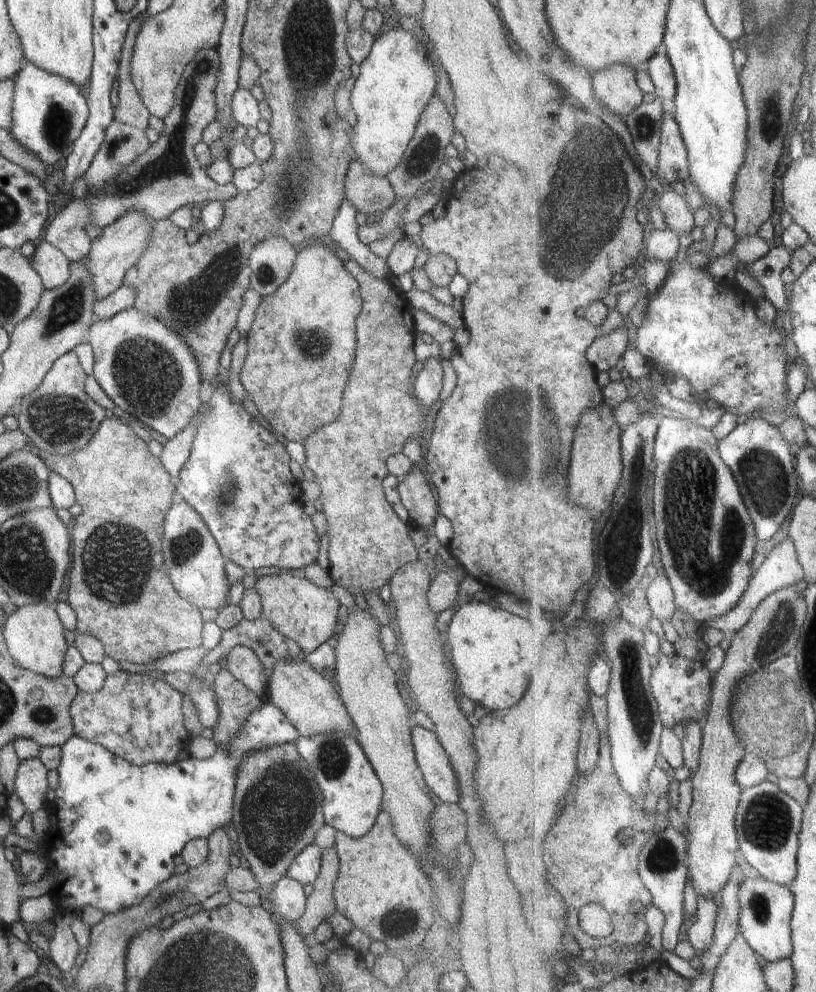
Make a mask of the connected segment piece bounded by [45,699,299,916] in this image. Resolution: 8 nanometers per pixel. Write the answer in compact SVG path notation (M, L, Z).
M263 699L260 710L252 712L248 716L248 720L244 722L244 728L240 728L240 732L234 736L234 740L228 744L228 748L217 748L216 753L207 760L197 759L196 757L189 756L187 759L179 760L174 764L162 764L162 762L149 762L144 766L130 764L127 760L112 754L103 746L90 742L89 740L73 735L68 742L61 746L61 761L58 765L57 772L59 778L59 786L55 789L56 798L52 802L51 809L49 810L50 828L46 832L45 842L47 844L46 854L47 859L47 874L50 874L52 882L50 882L49 896L54 901L57 912L68 912L74 916L80 916L85 906L94 906L95 909L102 910L104 915L114 914L120 912L124 908L136 906L144 900L148 892L152 892L158 884L166 882L168 878L176 874L174 869L173 858L176 854L181 854L184 846L189 840L195 838L207 838L216 830L216 828L227 828L232 820L232 808L234 800L234 790L236 788L236 772L242 762L242 758L250 752L258 752L264 748L271 746L282 746L284 743L295 743L299 738L296 728L288 722L288 718L271 703L270 700Z

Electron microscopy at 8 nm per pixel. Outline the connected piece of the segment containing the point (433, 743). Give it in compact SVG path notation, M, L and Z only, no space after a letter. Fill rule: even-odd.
M411 723L412 744L415 759L424 782L442 802L457 804L460 800L458 780L448 760L448 754L432 731Z

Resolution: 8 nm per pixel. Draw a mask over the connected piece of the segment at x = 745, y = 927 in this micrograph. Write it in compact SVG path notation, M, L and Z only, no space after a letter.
M760 874L748 878L740 886L741 932L747 937L748 942L760 954L764 962L780 962L795 955L793 942L792 920L795 914L796 897L790 887L776 884L766 876Z

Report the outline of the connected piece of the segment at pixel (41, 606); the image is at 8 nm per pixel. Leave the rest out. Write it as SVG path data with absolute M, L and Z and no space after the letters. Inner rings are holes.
M44 602L10 608L3 623L3 635L7 650L18 666L46 678L62 675L64 655L68 644L64 639L65 628L56 613L55 606Z

